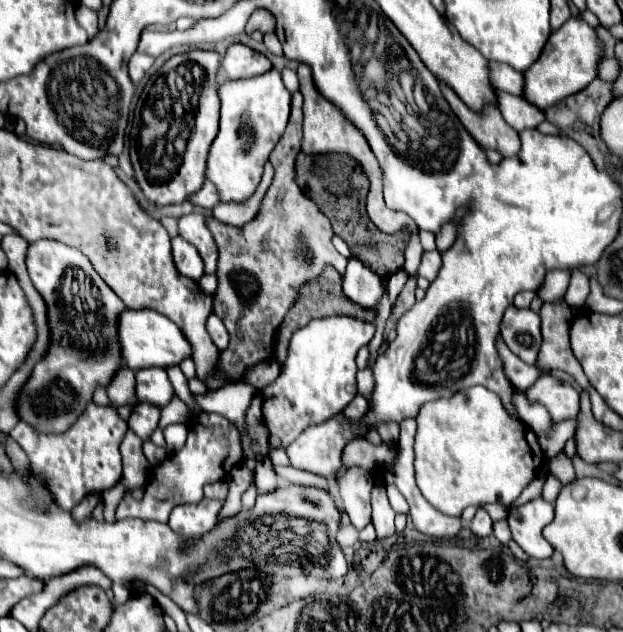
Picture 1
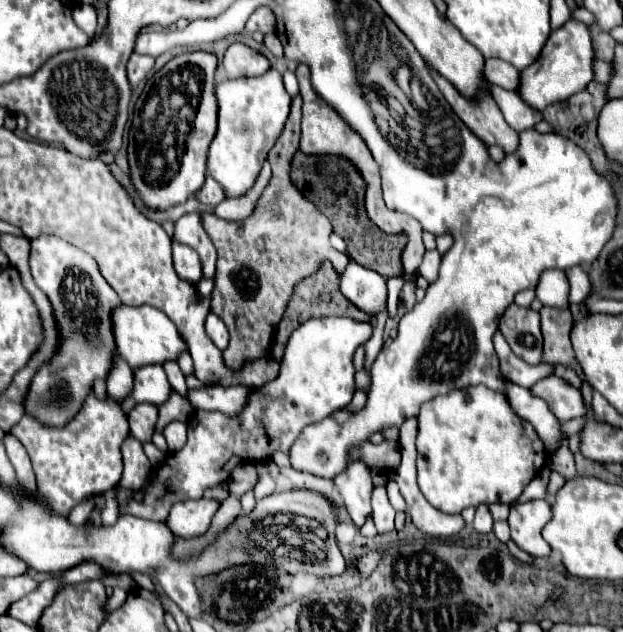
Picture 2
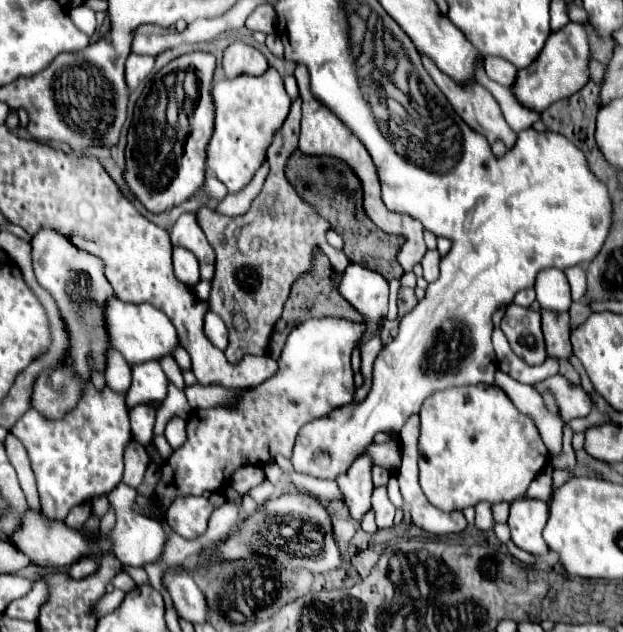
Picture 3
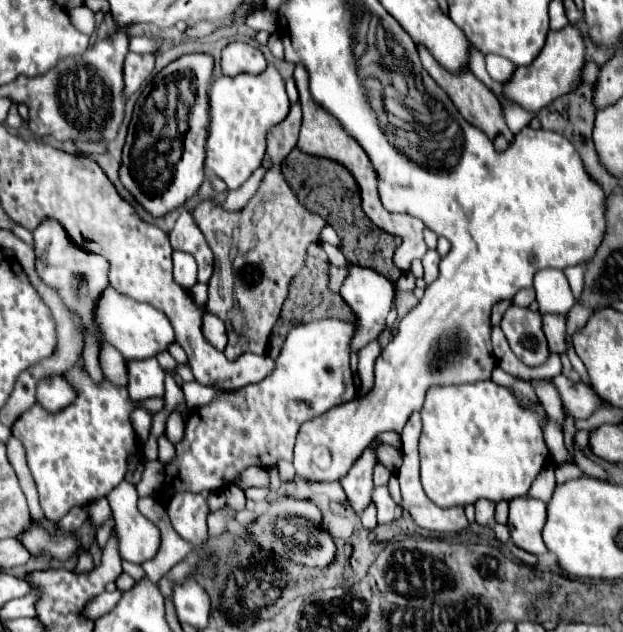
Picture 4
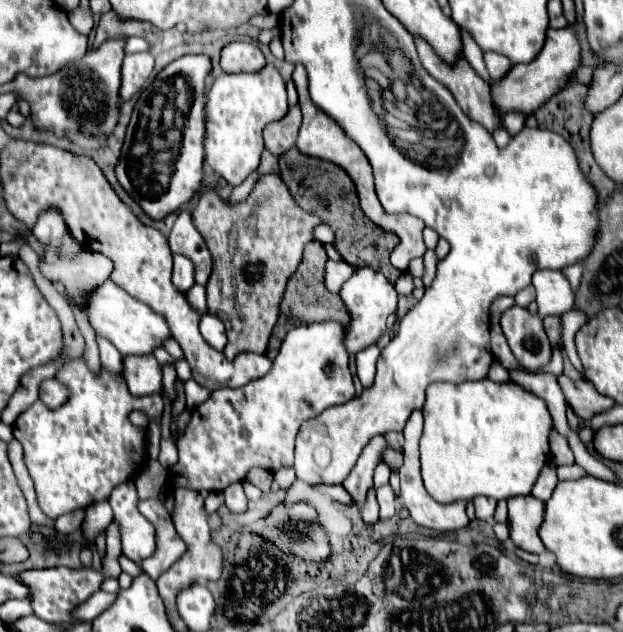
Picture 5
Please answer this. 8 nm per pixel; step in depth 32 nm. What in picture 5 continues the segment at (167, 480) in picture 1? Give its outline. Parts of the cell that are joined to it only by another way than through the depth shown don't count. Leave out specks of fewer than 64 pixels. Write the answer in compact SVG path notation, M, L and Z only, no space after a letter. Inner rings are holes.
M318 322L292 328L286 334L268 374L248 382L242 388L214 390L206 402L192 410L188 432L178 442L178 462L168 472L168 486L184 486L198 492L222 492L228 484L242 482L248 470L254 466L264 468L268 472L278 472L280 468L292 466L294 440L300 424L312 416L318 416L328 406L336 406L354 398L352 374L348 370L348 352L342 344L344 330L344 324L338 322Z

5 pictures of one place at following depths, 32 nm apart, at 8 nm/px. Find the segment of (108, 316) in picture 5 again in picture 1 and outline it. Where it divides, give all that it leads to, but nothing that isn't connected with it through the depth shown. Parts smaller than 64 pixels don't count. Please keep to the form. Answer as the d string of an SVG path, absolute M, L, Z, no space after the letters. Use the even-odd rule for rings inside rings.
M152 308L142 310L122 310L118 314L118 340L120 340L120 352L122 360L130 366L130 370L140 370L148 366L170 366L180 364L184 356L190 356L190 344L180 332L180 328L168 320L164 314L154 312Z

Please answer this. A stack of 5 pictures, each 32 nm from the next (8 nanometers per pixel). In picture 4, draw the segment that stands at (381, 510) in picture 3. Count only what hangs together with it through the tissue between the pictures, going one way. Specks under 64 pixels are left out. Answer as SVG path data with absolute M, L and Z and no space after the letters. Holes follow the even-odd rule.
M388 486L374 488L374 492L372 492L372 500L376 502L376 508L378 508L378 522L380 522L380 524L392 522L392 520L394 520L396 504L394 504L394 500L392 500L392 496L390 496Z

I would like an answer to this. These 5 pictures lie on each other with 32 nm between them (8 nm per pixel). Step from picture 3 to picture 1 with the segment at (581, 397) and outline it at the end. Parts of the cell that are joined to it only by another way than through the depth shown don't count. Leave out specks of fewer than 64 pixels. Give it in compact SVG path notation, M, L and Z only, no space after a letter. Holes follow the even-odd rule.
M550 374L536 380L526 390L526 394L530 400L542 402L548 408L554 422L564 422L568 418L576 418L580 412L580 392Z

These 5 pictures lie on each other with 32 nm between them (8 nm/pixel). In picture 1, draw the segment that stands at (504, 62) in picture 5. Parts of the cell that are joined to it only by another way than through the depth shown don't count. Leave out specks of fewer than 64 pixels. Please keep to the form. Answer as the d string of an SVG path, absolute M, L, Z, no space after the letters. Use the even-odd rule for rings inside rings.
M490 62L490 76L492 76L492 84L496 84L496 88L522 96L522 86L524 86L524 76L520 72L516 72L514 68L508 68L508 64L492 64Z

